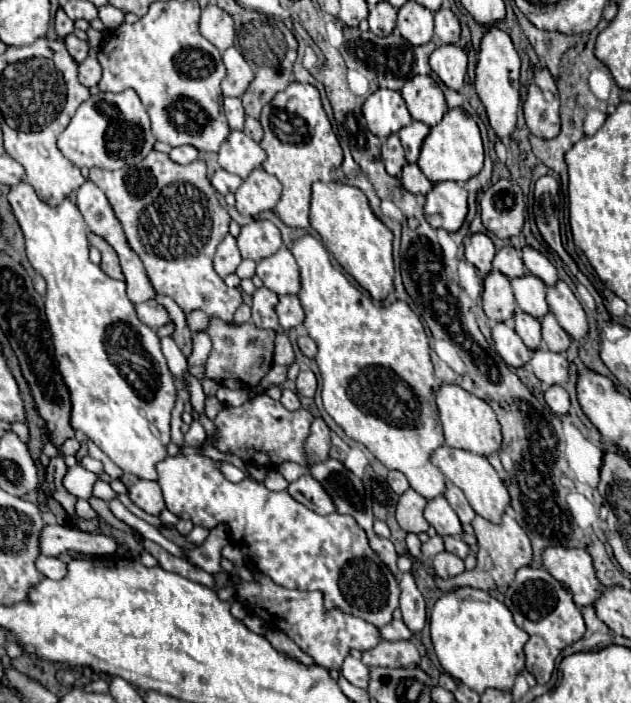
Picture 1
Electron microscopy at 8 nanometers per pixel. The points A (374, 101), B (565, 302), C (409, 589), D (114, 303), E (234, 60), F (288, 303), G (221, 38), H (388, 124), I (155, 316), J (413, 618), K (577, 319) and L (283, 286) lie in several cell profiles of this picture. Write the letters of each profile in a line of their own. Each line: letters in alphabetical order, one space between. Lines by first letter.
A H
B K
C J
D
E
F
G
I
L

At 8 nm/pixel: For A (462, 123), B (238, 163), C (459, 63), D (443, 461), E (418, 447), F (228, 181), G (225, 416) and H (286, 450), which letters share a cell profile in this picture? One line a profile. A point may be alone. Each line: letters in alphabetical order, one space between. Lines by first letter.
A
B
C
D
E
F
G H

